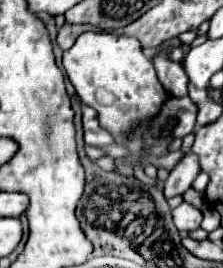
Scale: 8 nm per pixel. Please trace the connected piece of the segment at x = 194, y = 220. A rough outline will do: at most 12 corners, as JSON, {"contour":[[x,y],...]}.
{"contour":[[189,203],[173,209],[179,231],[193,231],[201,225],[201,211]]}

